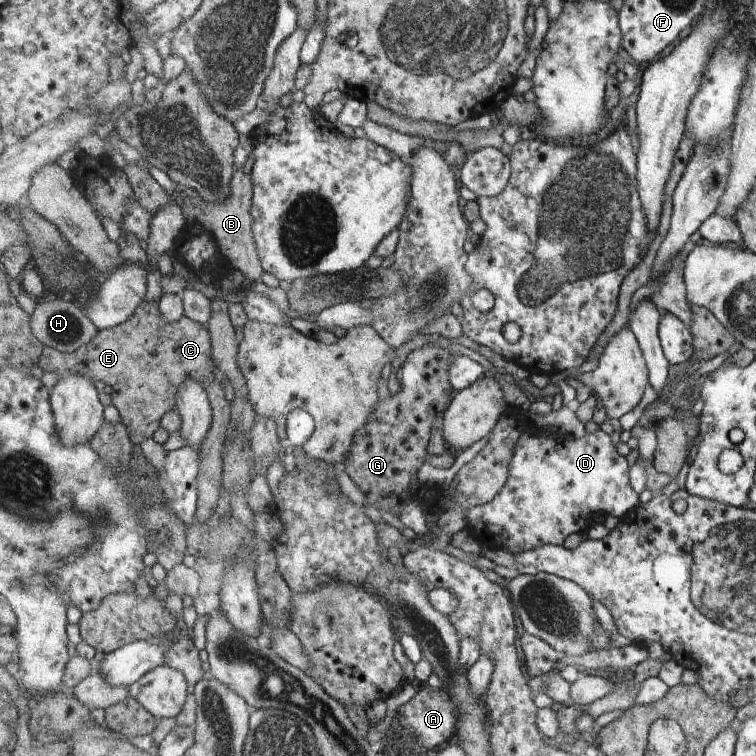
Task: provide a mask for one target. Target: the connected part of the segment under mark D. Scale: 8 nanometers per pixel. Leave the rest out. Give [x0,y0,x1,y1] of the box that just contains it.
[481,429,640,556]

